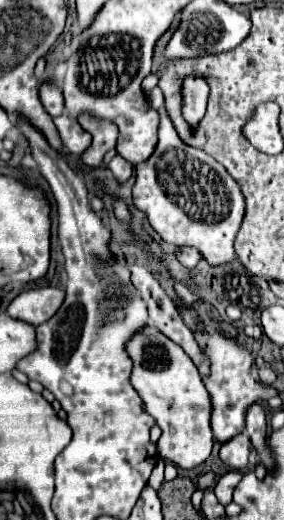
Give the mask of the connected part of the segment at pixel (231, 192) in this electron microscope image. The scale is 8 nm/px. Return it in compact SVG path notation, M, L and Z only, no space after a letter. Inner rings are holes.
M164 107L158 113L158 147L148 161L136 167L134 205L148 215L150 225L166 243L196 247L210 265L230 263L236 257L234 237L244 217L240 187L216 159L180 141Z

